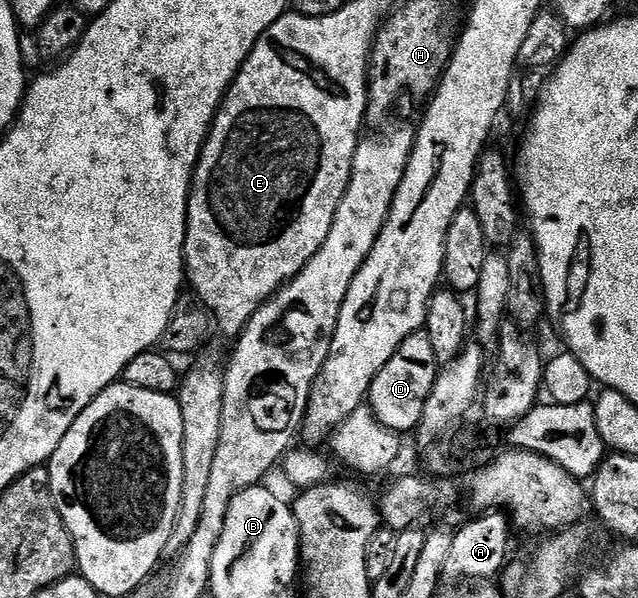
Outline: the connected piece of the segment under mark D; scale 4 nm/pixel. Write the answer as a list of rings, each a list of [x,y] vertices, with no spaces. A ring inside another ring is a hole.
[[[419,331],[408,335],[408,339],[400,343],[396,355],[392,355],[392,359],[388,359],[384,367],[380,367],[380,375],[376,375],[370,388],[368,404],[380,419],[380,423],[384,423],[384,427],[388,427],[396,434],[413,434],[421,423],[424,405],[428,402],[439,370],[436,354],[432,351],[432,342],[426,332]]]

